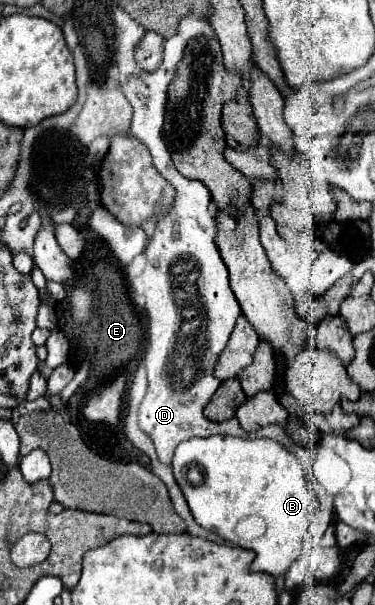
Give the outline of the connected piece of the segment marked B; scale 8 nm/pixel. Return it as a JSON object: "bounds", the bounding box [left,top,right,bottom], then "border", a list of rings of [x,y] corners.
{"bounds":[172,435,333,579],"border":[[[232,435],[192,437],[176,447],[172,469],[194,519],[204,529],[218,533],[234,545],[256,551],[258,559],[252,569],[278,579],[300,555],[304,535],[310,535],[314,531],[312,527],[318,527],[323,535],[333,521],[333,502],[330,523],[326,523],[324,511],[320,511],[320,499],[315,493],[315,478],[309,478],[309,467],[315,462],[318,447],[308,446],[306,449],[310,449],[310,455],[300,457],[274,439],[242,439]]]}

